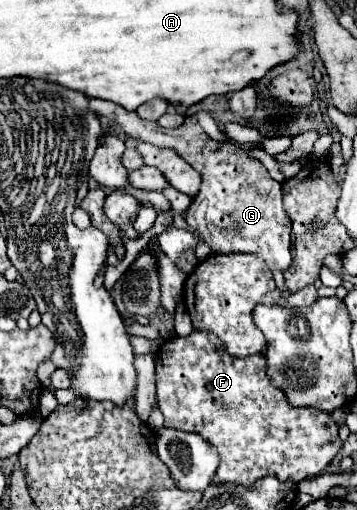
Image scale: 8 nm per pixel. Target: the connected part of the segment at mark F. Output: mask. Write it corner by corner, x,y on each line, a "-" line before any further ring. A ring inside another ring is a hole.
193,330
189,336
167,338
155,354
157,402
165,416
165,426
185,432
197,432
211,442
221,456
213,484
235,482
251,486
255,480
275,474
281,482
301,482
317,476
341,450
339,426
331,414
317,408
291,408
281,390
271,386
263,354
237,358
225,352
223,342
203,330

